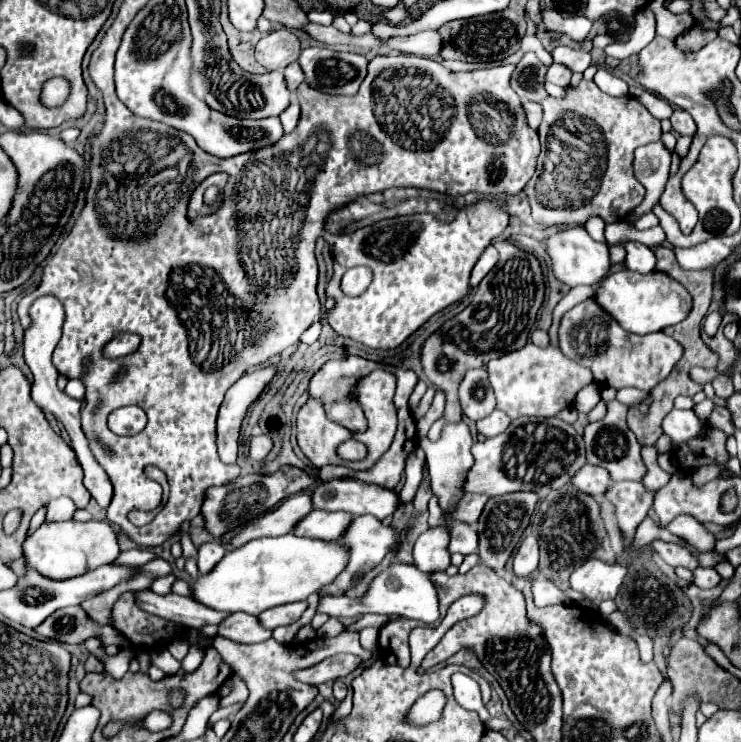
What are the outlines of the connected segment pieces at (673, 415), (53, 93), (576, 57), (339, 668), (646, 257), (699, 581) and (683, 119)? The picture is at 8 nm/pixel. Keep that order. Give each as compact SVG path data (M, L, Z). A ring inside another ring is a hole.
M672 410L664 422L662 422L662 430L666 436L672 438L672 442L680 444L680 442L686 442L690 440L692 436L698 434L700 430L700 422L694 414L694 410Z
M52 78L44 86L44 104L46 106L60 106L68 96L68 82L62 78Z
M556 46L552 50L552 58L554 58L554 62L568 66L572 72L584 72L590 66L590 54L582 48Z
M338 654L338 656L326 658L324 662L312 666L312 668L306 668L306 670L296 672L294 678L300 680L300 682L306 682L306 684L314 684L316 686L316 684L322 684L322 682L344 678L350 672L354 672L360 664L362 664L362 658L360 656Z
M626 242L626 258L624 258L624 266L628 270L634 272L652 272L654 264L656 264L656 256L652 254L652 250L640 242Z
M698 567L694 570L694 584L702 589L715 587L721 581L721 576L713 567Z
M676 108L670 116L670 122L672 122L672 128L678 132L678 134L688 134L692 136L696 132L696 124L692 120L692 116L680 108Z

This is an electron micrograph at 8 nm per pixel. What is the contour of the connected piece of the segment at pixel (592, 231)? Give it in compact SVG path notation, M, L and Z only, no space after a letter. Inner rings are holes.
M590 216L588 220L586 220L586 224L584 224L584 228L588 230L588 234L594 238L594 240L598 240L598 242L602 242L602 236L604 236L604 220L600 218L600 216Z

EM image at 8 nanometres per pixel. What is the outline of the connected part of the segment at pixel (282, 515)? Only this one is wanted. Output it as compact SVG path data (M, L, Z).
M300 492L286 498L276 510L266 512L256 522L248 522L232 540L232 548L240 548L242 544L262 538L262 536L282 536L288 534L298 520L302 520L312 510L310 492Z

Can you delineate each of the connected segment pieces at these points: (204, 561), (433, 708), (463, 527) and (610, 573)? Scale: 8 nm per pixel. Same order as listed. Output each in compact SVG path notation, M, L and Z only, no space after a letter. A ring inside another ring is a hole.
M204 542L202 546L198 546L196 560L198 560L200 574L208 574L220 562L220 558L224 556L224 552L226 552L224 546L218 544L218 542Z
M432 690L432 692L424 694L424 696L412 706L412 710L410 710L410 714L408 714L410 722L414 722L414 724L420 724L420 722L422 722L422 724L428 724L428 722L438 720L438 718L440 718L440 712L442 712L442 708L444 708L444 702L446 702L446 698L444 698L444 694L438 692L438 690Z
M448 522L450 526L450 552L462 552L462 554L470 554L470 552L476 552L476 546L478 546L478 538L476 538L476 530L468 524L462 524L462 522Z
M588 560L578 566L570 576L570 586L576 592L582 592L586 600L600 602L616 598L628 570L620 564L606 564L602 560Z

